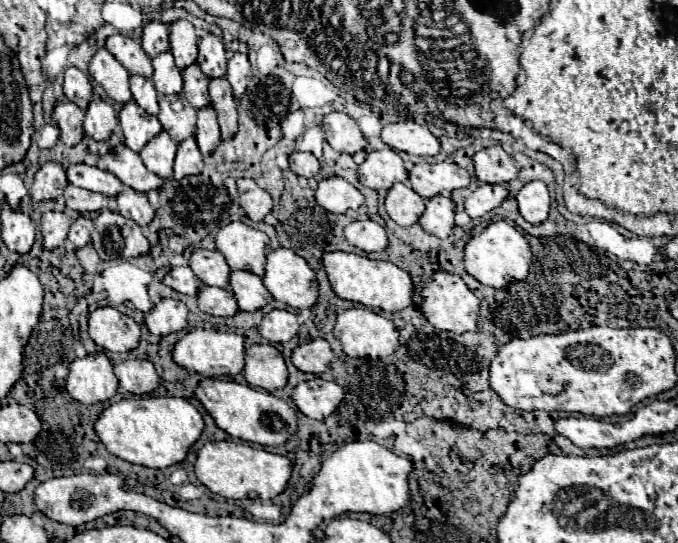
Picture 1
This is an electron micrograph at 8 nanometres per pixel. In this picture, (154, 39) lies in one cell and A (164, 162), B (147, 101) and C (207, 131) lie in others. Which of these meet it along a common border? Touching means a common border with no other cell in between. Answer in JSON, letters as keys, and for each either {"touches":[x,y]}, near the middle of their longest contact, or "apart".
{"A":"apart","B":"apart","C":"apart"}

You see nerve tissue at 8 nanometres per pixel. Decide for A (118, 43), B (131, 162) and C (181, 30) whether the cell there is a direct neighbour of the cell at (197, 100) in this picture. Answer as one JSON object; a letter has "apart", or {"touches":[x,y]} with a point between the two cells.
{"A":"apart","B":"apart","C":{"touches":[187,66]}}

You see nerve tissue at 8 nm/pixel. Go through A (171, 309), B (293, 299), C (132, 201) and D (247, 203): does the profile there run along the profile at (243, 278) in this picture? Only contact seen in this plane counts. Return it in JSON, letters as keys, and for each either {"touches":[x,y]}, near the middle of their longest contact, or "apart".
{"A":"apart","B":{"touches":[267,289]},"C":"apart","D":"apart"}

